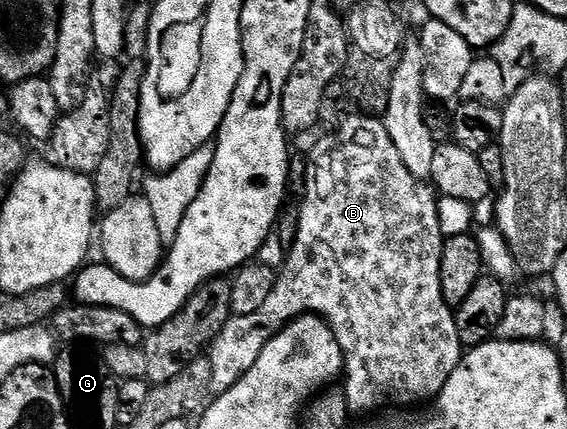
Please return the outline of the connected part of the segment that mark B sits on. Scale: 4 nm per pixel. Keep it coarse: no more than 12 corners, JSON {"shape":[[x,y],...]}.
{"shape":[[376,114],[322,134],[298,235],[207,352],[236,385],[300,315],[350,412],[437,398],[463,354],[438,192]]}

